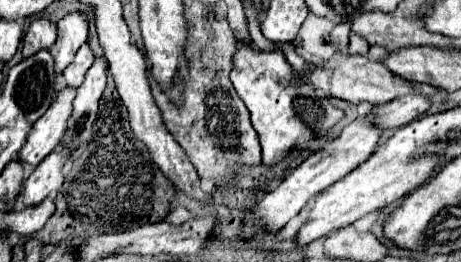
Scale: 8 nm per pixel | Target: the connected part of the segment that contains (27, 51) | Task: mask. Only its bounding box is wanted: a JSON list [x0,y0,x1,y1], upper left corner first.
[22,19,56,57]

